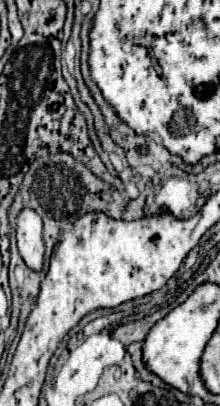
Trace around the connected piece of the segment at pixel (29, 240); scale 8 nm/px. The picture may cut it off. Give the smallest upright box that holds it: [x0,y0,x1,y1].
[18,209,44,271]

